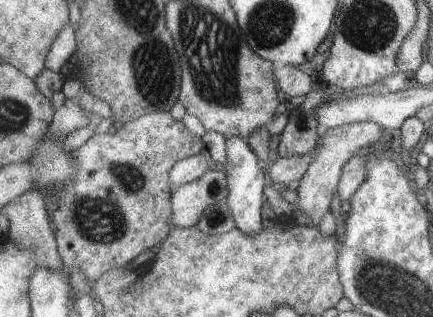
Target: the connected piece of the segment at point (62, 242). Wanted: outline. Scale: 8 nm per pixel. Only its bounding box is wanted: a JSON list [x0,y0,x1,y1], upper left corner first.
[50,110,204,281]

